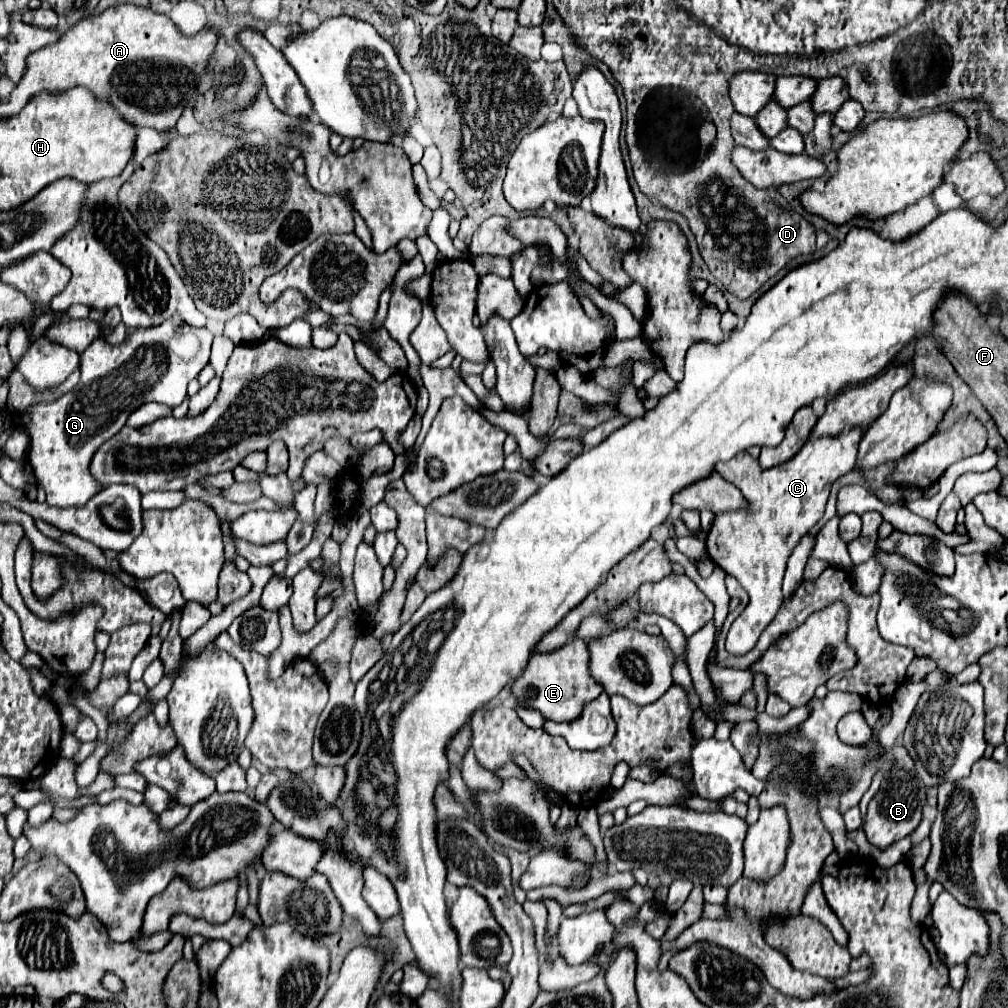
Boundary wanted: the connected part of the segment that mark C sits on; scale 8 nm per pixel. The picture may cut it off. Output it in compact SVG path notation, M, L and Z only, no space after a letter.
M847 431L841 439L809 439L793 461L764 471L757 459L753 461L747 455L747 451L741 451L741 455L735 455L729 463L721 463L721 467L717 467L717 473L723 479L729 479L733 485L741 487L743 495L753 499L753 511L749 511L749 515L745 515L745 511L715 515L715 523L705 541L713 563L733 575L749 593L749 605L733 621L725 641L729 655L745 655L751 651L761 631L779 611L783 603L781 581L787 559L801 537L805 537L823 517L833 481L853 469L861 435L863 431Z

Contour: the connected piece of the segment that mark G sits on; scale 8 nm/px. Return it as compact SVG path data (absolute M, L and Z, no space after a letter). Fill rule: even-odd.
M173 315L165 323L149 329L137 329L129 331L127 339L121 345L111 345L103 337L103 331L95 321L87 319L63 319L61 321L61 345L69 345L71 349L81 353L81 379L73 387L71 393L65 397L59 397L51 403L39 403L33 405L27 415L19 419L19 425L27 427L27 433L31 435L31 447L29 447L29 463L37 475L37 483L41 483L47 491L47 503L55 507L81 507L81 503L87 503L97 491L97 483L93 481L91 473L87 471L87 457L93 457L93 453L99 449L99 445L105 439L111 439L127 421L127 417L143 403L157 401L169 407L177 407L185 395L187 395L187 383L199 375L199 371L209 361L209 349L213 341L213 333L205 327L193 327L181 319L181 315Z

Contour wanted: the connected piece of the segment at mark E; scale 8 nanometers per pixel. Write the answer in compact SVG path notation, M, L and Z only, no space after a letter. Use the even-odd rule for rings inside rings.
M575 639L551 653L537 653L529 659L525 675L511 685L511 695L519 705L537 709L545 719L571 721L581 713L583 703L595 699L603 691L603 687L589 675L587 663L589 651L583 639Z

